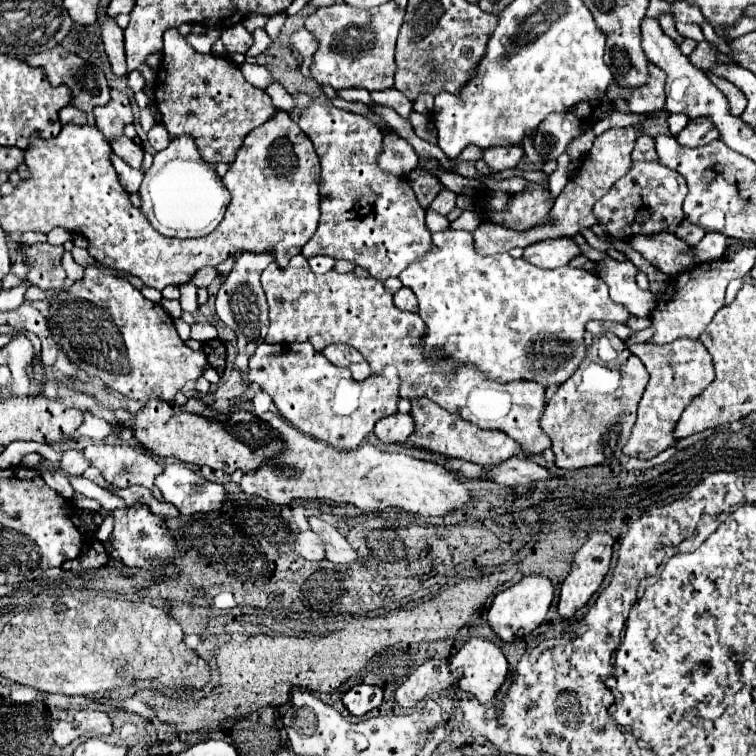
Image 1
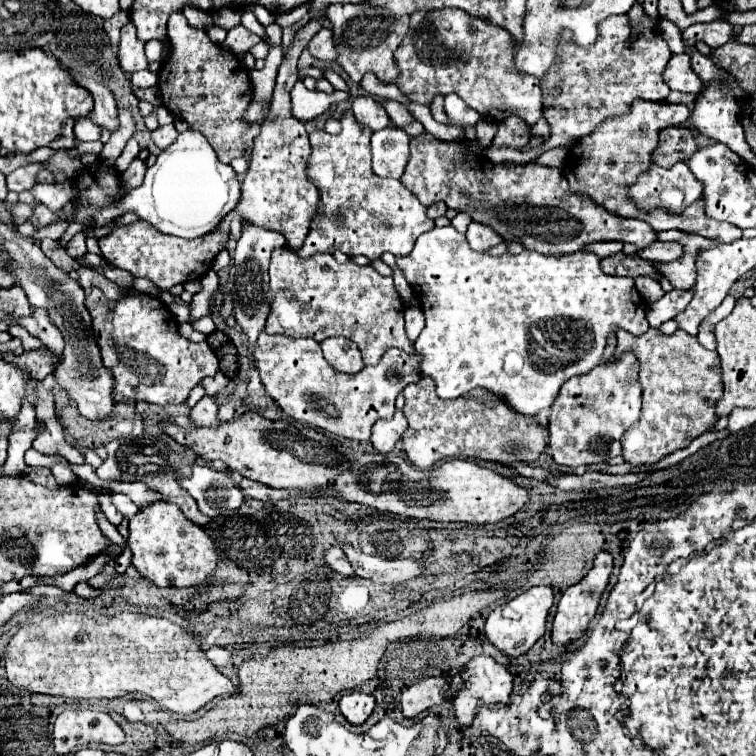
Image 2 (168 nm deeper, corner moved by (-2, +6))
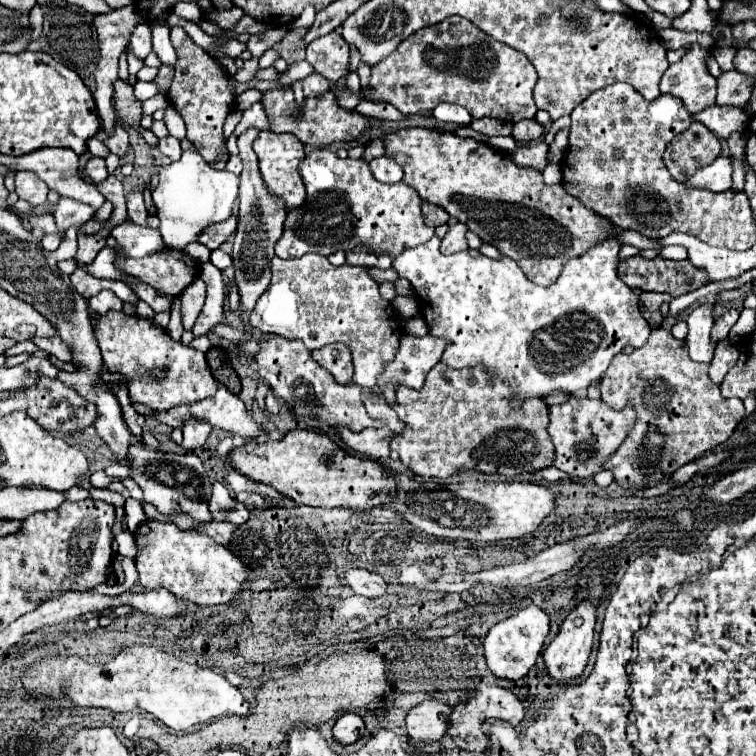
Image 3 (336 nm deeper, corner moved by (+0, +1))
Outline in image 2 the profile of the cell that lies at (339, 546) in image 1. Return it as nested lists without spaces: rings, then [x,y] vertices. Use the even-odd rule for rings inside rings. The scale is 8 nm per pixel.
[[[336,534],[336,540],[342,542],[342,550],[352,564],[354,572],[362,578],[368,578],[376,584],[392,584],[392,582],[402,582],[416,578],[422,574],[422,566],[414,560],[384,560],[378,556],[368,556],[360,550],[356,550],[352,544],[344,542],[344,536]]]

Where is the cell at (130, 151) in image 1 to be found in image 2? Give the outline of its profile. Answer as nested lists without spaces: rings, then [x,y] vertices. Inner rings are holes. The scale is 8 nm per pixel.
[[[134,158],[132,164],[128,166],[128,170],[120,174],[124,190],[132,190],[132,188],[140,186],[144,180],[144,172],[146,172],[146,162],[142,162],[140,158]]]

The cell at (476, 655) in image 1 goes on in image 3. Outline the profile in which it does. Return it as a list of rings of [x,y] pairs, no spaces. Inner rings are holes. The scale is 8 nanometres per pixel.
[[[484,685],[480,687],[478,691],[474,691],[466,701],[466,709],[450,721],[450,727],[448,727],[448,735],[452,737],[452,741],[462,749],[462,751],[474,751],[474,753],[486,753],[490,751],[490,739],[484,735],[482,731],[482,723],[484,719],[500,719],[500,721],[506,721],[510,723],[512,727],[516,727],[520,721],[524,721],[524,707],[522,703],[518,701],[518,697],[508,691],[508,689],[500,689],[500,687],[490,687],[490,685]]]

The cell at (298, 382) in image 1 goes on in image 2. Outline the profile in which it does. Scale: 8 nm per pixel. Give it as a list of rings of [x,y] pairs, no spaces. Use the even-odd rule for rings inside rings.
[[[262,332],[258,336],[258,344],[254,350],[256,366],[262,378],[262,384],[266,386],[266,392],[274,398],[274,402],[296,422],[300,424],[314,424],[314,428],[320,428],[324,432],[350,438],[350,440],[370,440],[372,426],[380,418],[392,418],[394,416],[394,402],[396,396],[404,390],[404,386],[420,380],[420,366],[418,356],[404,354],[398,348],[390,348],[382,360],[376,366],[364,366],[356,374],[342,374],[330,366],[320,350],[320,344],[312,338],[290,338],[290,336],[270,336]]]

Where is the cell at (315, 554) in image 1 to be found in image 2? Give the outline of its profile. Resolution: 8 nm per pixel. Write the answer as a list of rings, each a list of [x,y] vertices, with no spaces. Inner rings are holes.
[[[330,546],[330,548],[326,548],[326,550],[324,550],[324,560],[326,560],[326,564],[328,564],[332,570],[340,572],[342,576],[354,576],[354,570],[352,570],[352,566],[348,564],[348,560],[346,560],[346,556],[344,556],[344,552],[342,552],[340,546]]]

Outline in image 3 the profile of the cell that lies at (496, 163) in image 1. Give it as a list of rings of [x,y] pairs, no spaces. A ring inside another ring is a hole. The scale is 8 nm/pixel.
[[[524,119],[524,121],[518,121],[514,123],[514,129],[512,129],[512,137],[516,141],[524,141],[524,143],[530,143],[530,141],[536,141],[544,135],[544,127],[536,121],[536,119]]]

